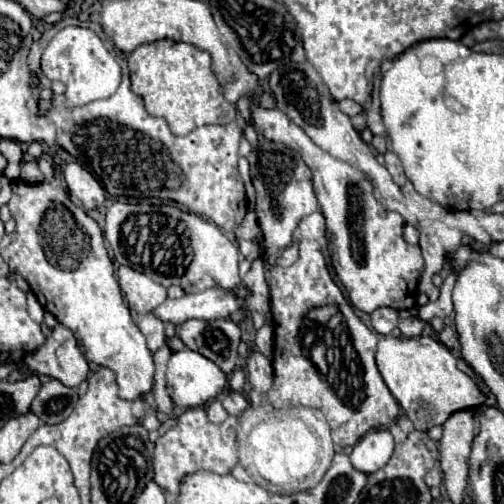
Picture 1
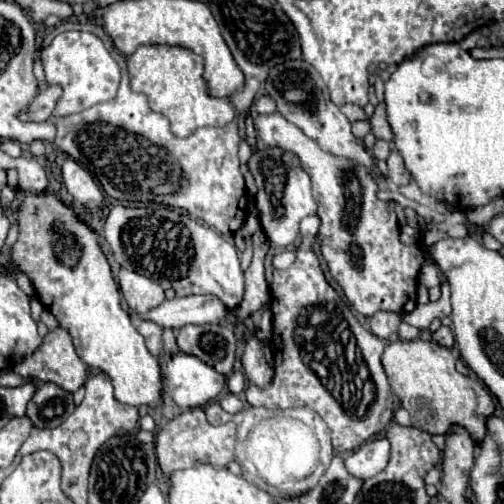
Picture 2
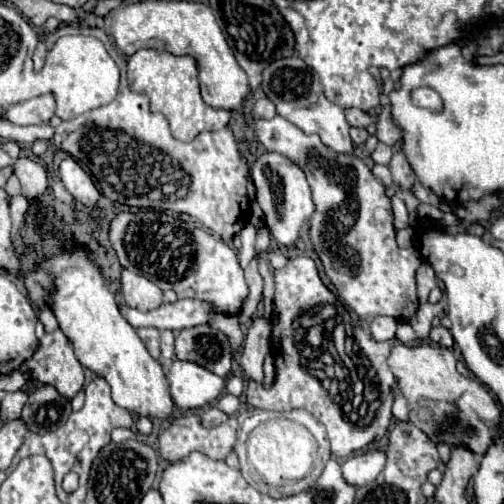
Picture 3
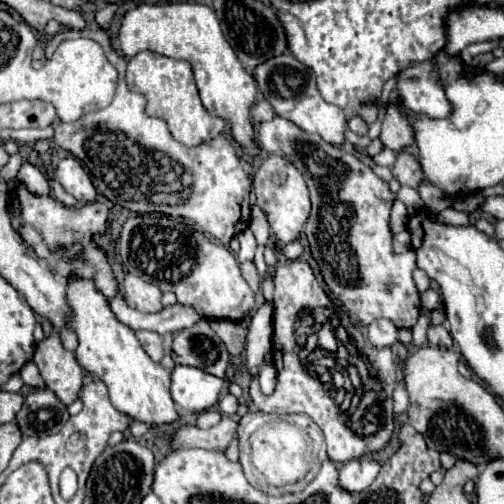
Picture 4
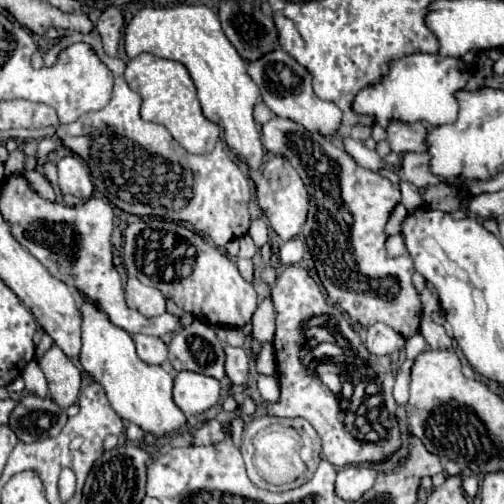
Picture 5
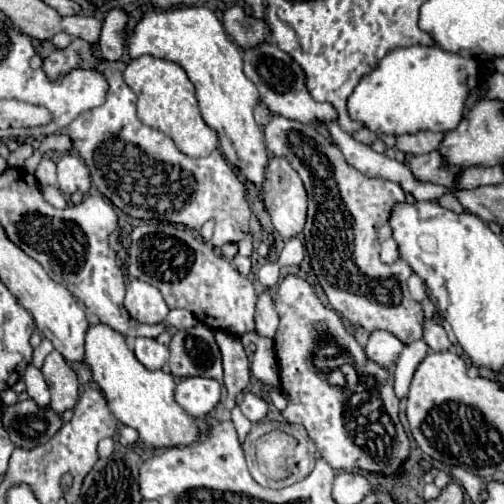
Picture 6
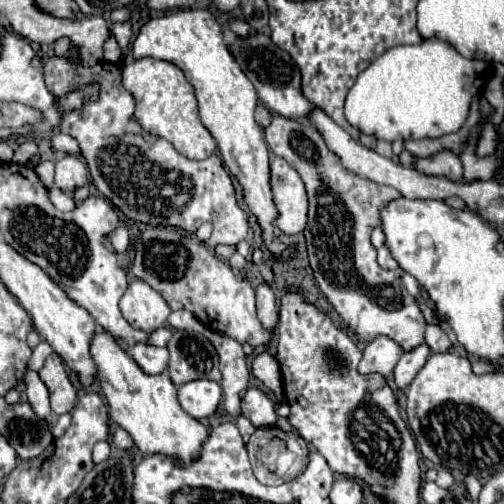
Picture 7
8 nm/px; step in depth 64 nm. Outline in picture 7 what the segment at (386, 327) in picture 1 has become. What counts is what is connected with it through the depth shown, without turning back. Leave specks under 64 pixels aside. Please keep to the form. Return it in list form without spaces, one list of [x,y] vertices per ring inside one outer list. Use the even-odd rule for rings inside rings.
[[[376,336],[376,340],[368,342],[368,346],[364,348],[364,358],[362,358],[358,370],[362,374],[380,372],[382,376],[388,376],[394,370],[402,352],[404,350],[400,348],[400,344],[396,344],[392,338]]]

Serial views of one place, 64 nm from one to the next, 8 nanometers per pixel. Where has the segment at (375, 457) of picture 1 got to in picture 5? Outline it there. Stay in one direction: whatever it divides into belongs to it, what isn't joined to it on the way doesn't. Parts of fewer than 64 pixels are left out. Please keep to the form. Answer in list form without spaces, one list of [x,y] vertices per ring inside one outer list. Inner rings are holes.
[[[350,464],[338,472],[336,492],[344,500],[358,500],[376,480],[376,470],[368,464]]]

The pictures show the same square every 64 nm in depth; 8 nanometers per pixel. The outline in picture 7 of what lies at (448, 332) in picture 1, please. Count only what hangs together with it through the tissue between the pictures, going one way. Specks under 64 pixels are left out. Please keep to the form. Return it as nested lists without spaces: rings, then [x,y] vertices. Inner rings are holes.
[[[428,324],[426,326],[426,344],[430,346],[432,352],[446,352],[450,348],[450,340],[438,324]]]

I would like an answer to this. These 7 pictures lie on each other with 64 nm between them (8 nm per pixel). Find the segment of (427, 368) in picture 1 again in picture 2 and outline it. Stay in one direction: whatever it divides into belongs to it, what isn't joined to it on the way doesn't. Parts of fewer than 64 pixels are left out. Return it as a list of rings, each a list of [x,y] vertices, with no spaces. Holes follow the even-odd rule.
[[[396,340],[388,342],[382,356],[382,366],[398,396],[402,408],[410,412],[412,426],[428,434],[446,434],[452,424],[468,426],[474,442],[480,442],[486,432],[486,418],[494,412],[490,392],[482,382],[460,374],[454,368],[452,352],[434,340]]]

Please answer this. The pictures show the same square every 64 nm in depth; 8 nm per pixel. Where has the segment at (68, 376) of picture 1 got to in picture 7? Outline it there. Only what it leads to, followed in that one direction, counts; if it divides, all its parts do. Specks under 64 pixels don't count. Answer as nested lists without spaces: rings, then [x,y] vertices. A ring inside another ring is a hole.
[[[50,354],[42,366],[42,370],[38,372],[42,382],[48,386],[50,390],[50,406],[54,414],[64,414],[70,412],[76,404],[76,390],[68,378],[68,372],[60,360],[58,354]]]

